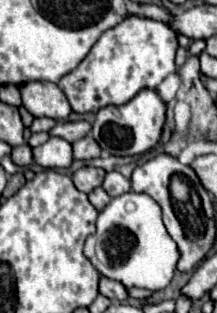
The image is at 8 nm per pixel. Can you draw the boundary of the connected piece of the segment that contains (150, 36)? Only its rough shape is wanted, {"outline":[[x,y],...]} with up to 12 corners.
{"outline":[[128,16],[60,78],[98,112],[176,72],[176,34]]}

